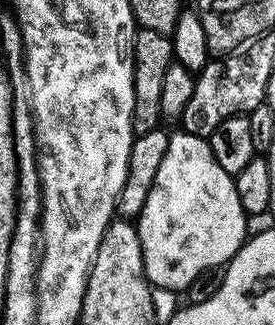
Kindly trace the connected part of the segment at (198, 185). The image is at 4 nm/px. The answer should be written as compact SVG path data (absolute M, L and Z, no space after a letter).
M182 132L171 134L165 160L161 160L161 168L157 168L157 180L153 180L153 188L149 188L149 200L145 200L145 208L141 208L139 213L137 229L147 281L157 289L186 291L195 277L205 272L205 268L226 267L241 249L248 239L247 215L241 208L233 175L217 164L217 156L213 156L208 139Z

